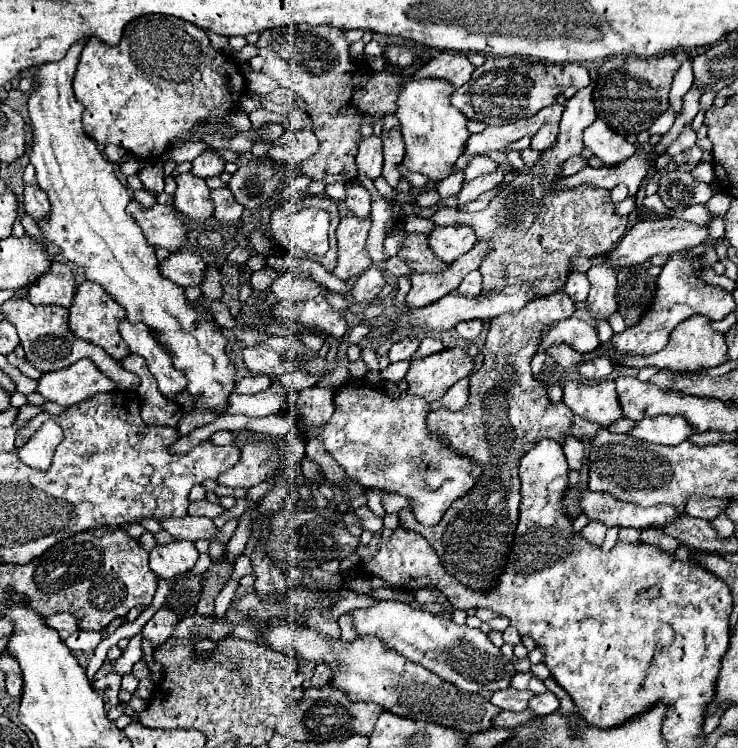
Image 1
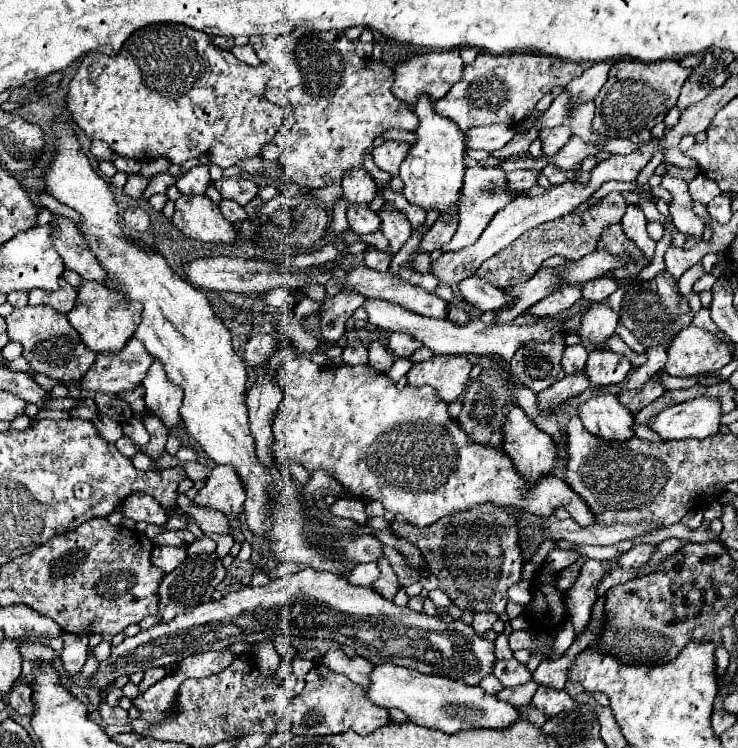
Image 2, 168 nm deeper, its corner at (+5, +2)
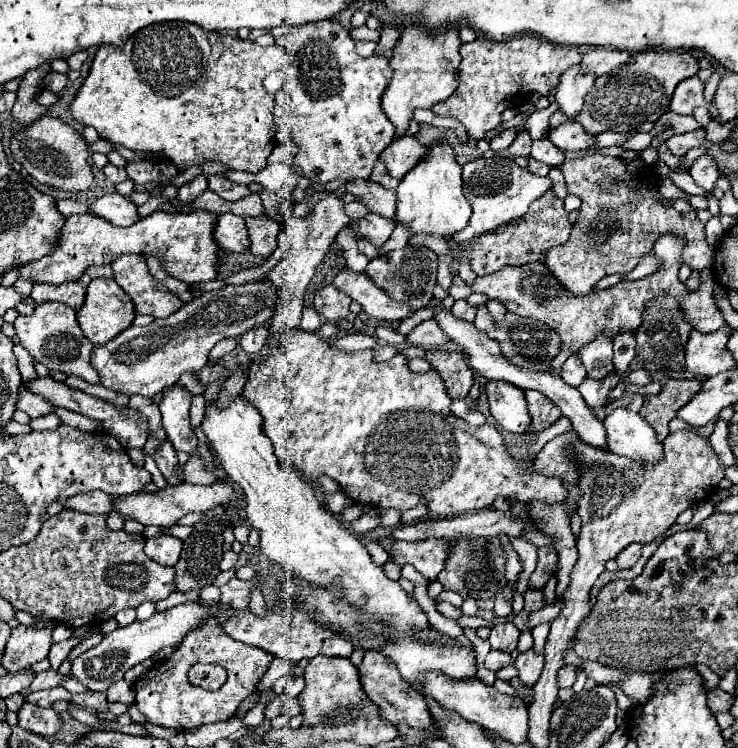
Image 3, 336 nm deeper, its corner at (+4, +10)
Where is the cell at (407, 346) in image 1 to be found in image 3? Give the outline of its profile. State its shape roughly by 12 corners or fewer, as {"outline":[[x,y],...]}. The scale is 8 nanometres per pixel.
{"outline":[[435,320],[415,326],[405,342],[435,348],[447,342]]}

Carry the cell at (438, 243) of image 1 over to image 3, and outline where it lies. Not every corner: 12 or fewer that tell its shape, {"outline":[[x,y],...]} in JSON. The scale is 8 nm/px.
{"outline":[[509,158],[463,166],[473,206],[461,244],[519,218],[551,180]]}

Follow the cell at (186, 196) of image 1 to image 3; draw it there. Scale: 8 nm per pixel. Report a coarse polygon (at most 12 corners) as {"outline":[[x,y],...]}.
{"outline":[[219,212],[215,242],[229,252],[249,248],[245,220]]}

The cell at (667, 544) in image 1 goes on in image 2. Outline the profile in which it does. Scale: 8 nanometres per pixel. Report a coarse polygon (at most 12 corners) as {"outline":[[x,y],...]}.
{"outline":[[636,544],[618,558],[624,570],[638,568],[650,560],[656,546]]}

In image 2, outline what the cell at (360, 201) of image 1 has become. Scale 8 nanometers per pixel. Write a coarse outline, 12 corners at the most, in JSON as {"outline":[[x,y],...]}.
{"outline":[[366,204],[348,210],[350,230],[358,236],[380,228],[378,214]]}

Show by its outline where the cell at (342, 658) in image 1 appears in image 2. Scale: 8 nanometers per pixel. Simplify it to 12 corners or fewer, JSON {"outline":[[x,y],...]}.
{"outline":[[376,664],[368,698],[458,732],[508,728],[518,710],[444,676]]}

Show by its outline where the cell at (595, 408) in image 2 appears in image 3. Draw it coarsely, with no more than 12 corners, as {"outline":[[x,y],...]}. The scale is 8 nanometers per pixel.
{"outline":[[615,408],[605,420],[609,450],[657,462],[663,446],[635,412]]}

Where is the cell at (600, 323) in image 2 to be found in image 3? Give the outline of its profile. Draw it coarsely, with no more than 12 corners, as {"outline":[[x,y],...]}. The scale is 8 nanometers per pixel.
{"outline":[[597,334],[579,356],[589,378],[613,370],[613,338]]}

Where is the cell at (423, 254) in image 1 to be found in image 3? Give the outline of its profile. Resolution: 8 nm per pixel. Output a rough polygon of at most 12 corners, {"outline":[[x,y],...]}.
{"outline":[[375,182],[345,186],[353,196],[389,220],[395,220],[397,194]]}

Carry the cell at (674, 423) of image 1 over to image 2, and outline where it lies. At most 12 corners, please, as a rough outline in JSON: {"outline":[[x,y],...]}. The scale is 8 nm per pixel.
{"outline":[[698,396],[650,422],[664,440],[718,432],[720,400]]}

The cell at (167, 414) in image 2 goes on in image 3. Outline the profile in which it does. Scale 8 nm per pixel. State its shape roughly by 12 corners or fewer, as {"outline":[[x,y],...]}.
{"outline":[[181,384],[161,390],[163,428],[175,450],[197,452],[189,424],[193,394]]}

